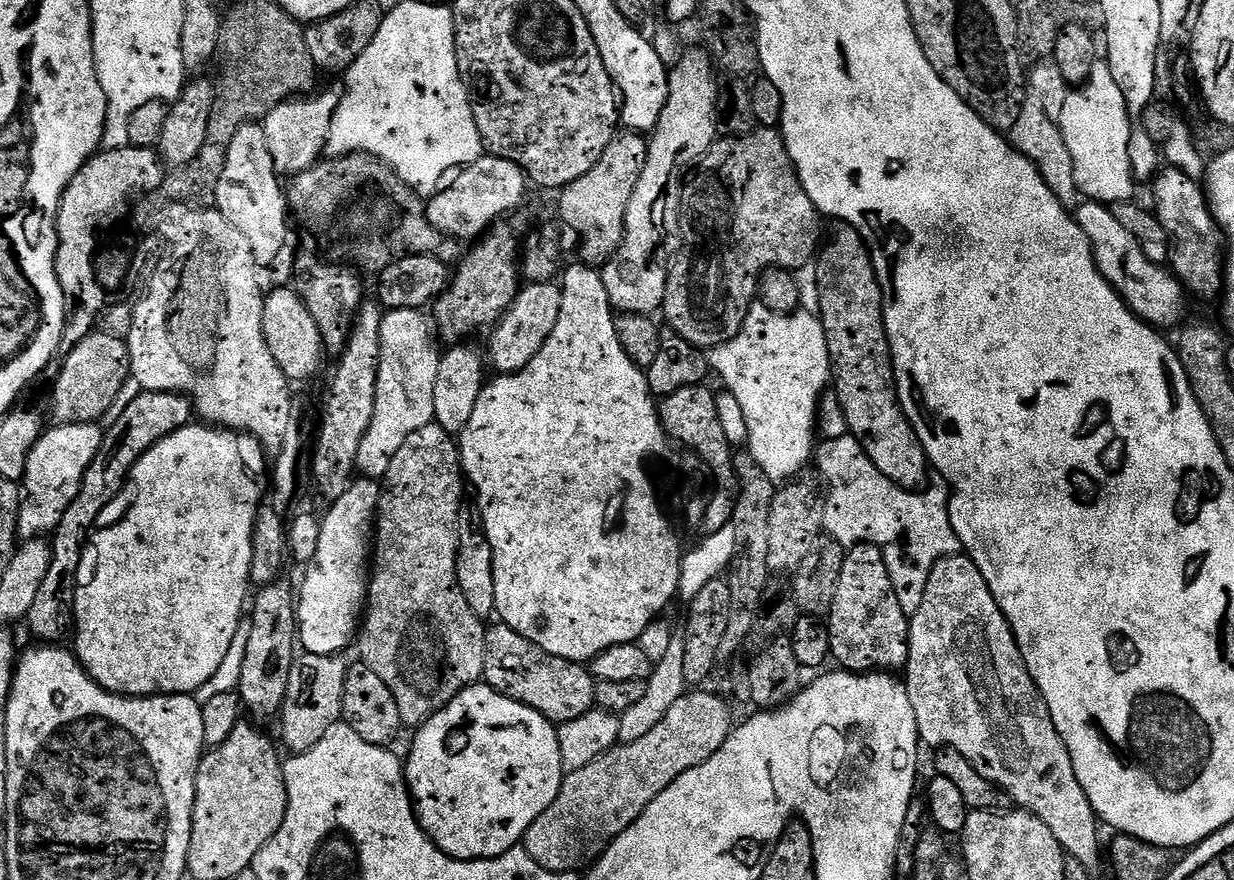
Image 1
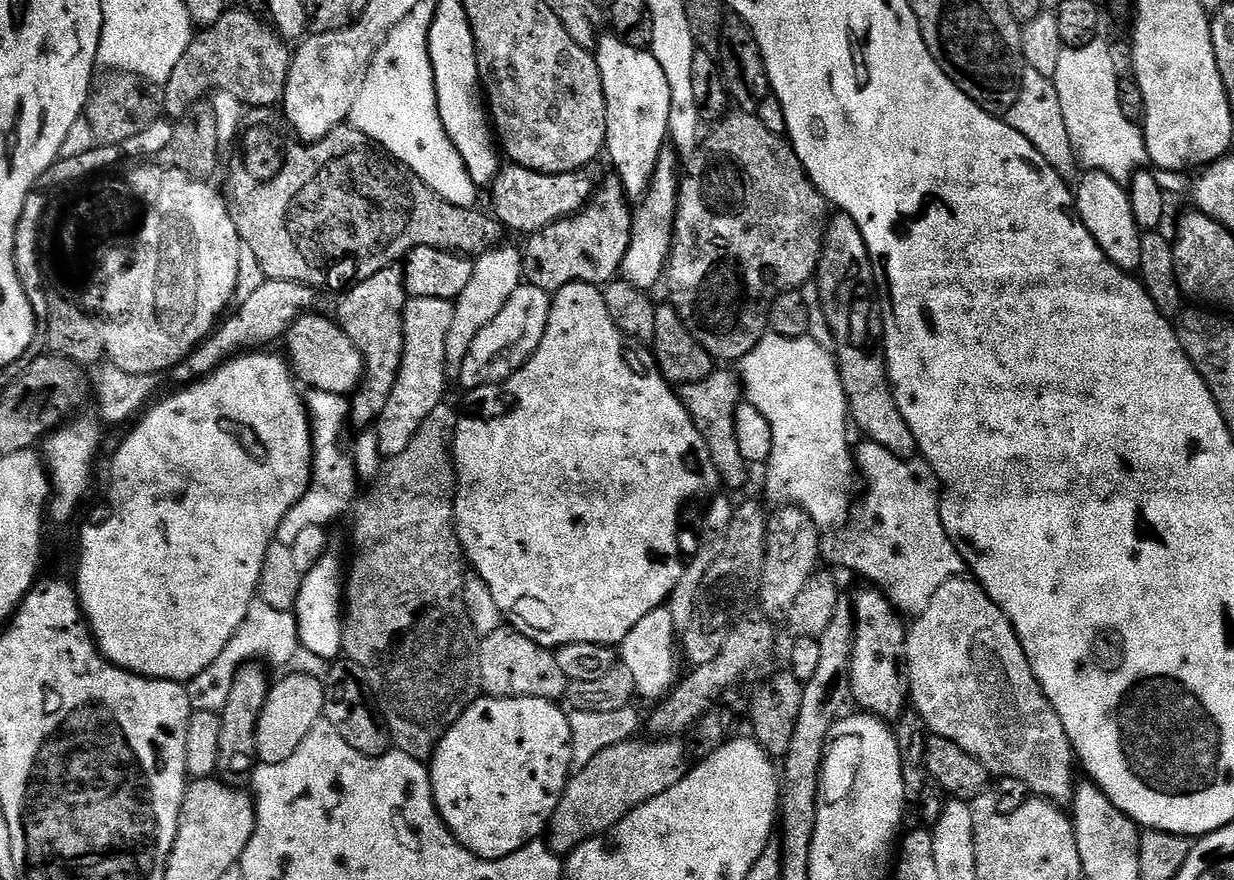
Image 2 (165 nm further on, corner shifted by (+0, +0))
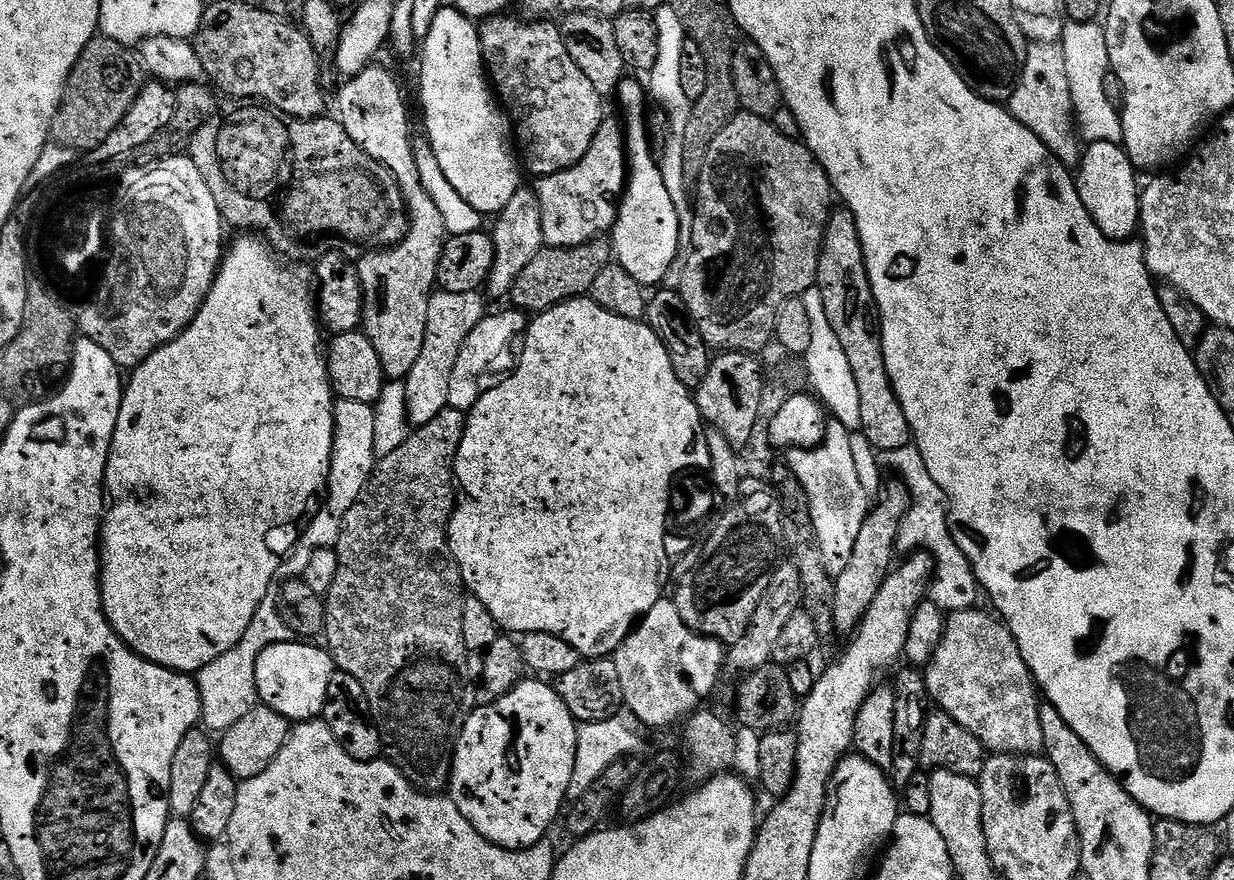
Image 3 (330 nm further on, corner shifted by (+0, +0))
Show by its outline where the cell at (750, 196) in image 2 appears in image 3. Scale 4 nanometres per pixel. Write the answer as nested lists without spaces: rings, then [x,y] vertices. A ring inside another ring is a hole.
[[[741,110],[725,126],[722,134],[718,134],[718,138],[714,138],[714,142],[710,142],[710,154],[706,154],[706,162],[702,166],[699,181],[694,188],[694,215],[690,229],[692,253],[689,254],[688,261],[684,264],[684,273],[681,274],[680,285],[678,285],[682,302],[686,302],[686,310],[690,310],[690,318],[698,326],[698,330],[709,349],[715,350],[717,353],[750,352],[760,354],[765,346],[774,340],[776,319],[783,304],[788,299],[803,296],[806,290],[816,286],[820,251],[824,245],[826,226],[832,216],[833,207],[834,189],[824,167],[816,161],[807,144],[800,140],[786,138],[786,134],[779,132],[772,124],[771,119],[755,116]]]

